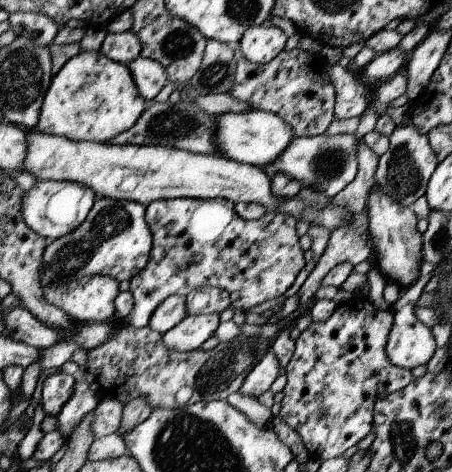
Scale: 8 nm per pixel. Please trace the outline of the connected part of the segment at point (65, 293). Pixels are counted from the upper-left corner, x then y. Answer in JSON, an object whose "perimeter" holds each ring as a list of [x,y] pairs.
{"perimeter":[[[107,275],[85,277],[69,283],[53,284],[47,287],[44,297],[49,304],[60,308],[78,325],[91,323],[104,323],[114,319],[116,306],[114,300],[119,291],[119,282]]]}

